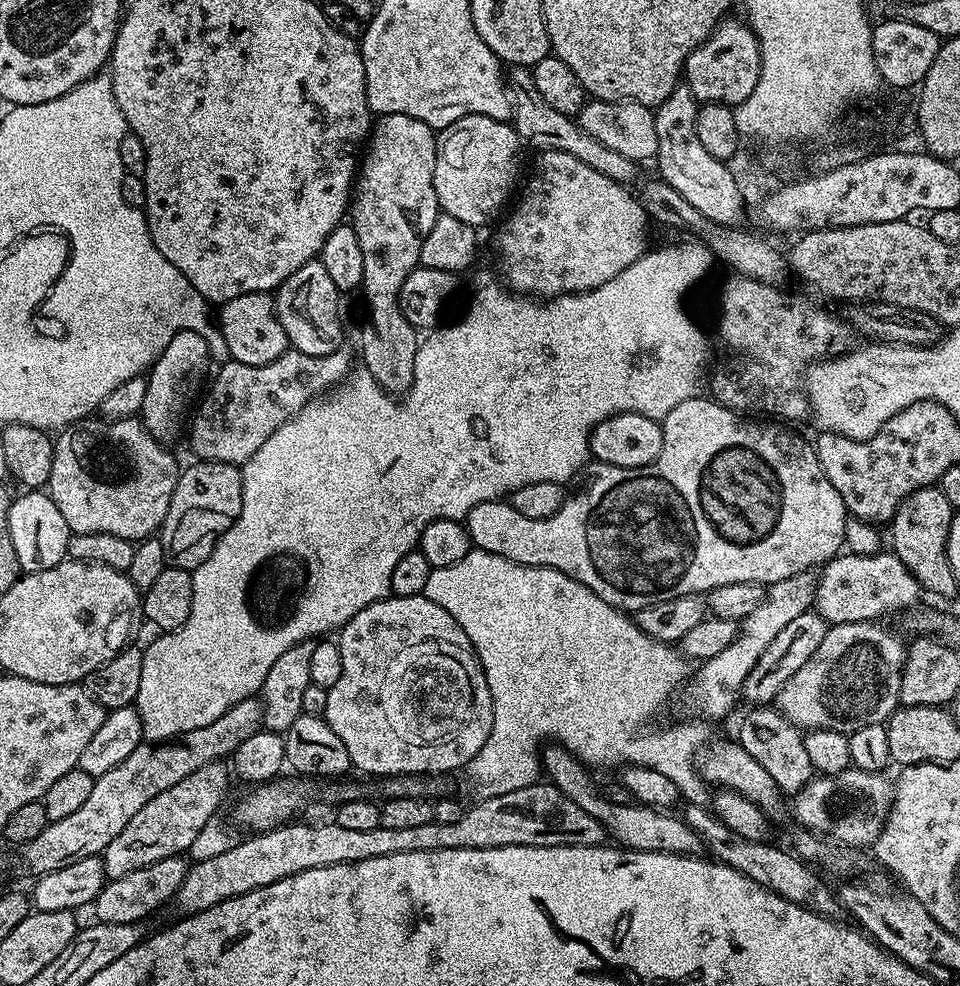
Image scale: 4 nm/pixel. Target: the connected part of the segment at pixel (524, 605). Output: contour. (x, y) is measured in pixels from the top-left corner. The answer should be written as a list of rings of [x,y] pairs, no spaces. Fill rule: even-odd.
[[[473,547],[472,551],[466,554],[466,558],[462,558],[462,562],[454,562],[454,566],[433,568],[430,578],[426,578],[426,586],[422,595],[430,598],[430,602],[438,602],[438,606],[442,606],[442,610],[446,610],[446,614],[450,614],[450,618],[454,618],[454,622],[458,622],[458,626],[462,626],[466,638],[472,643],[472,650],[475,652],[477,660],[480,661],[480,668],[484,671],[486,678],[486,686],[490,690],[490,698],[492,699],[490,738],[486,738],[482,750],[478,750],[478,754],[474,754],[474,758],[470,758],[470,762],[462,769],[463,775],[468,775],[468,781],[465,782],[464,788],[472,795],[473,801],[498,798],[498,794],[510,794],[510,790],[518,790],[537,783],[542,776],[540,763],[542,745],[545,742],[555,742],[561,748],[570,750],[570,754],[589,769],[616,768],[615,770],[620,770],[629,764],[646,766],[646,770],[658,770],[658,774],[666,774],[666,778],[670,778],[670,782],[674,782],[674,786],[688,804],[707,805],[709,803],[709,785],[705,783],[698,771],[698,757],[710,740],[708,737],[709,725],[699,718],[689,719],[689,724],[672,724],[669,728],[652,728],[651,724],[651,720],[656,716],[656,711],[671,698],[672,691],[676,687],[677,691],[687,681],[690,675],[689,661],[673,645],[659,644],[657,640],[646,635],[636,625],[635,619],[629,613],[602,602],[602,598],[598,598],[598,594],[594,594],[594,590],[590,590],[582,582],[578,582],[558,570],[510,562],[498,554],[490,554],[477,547]]]

